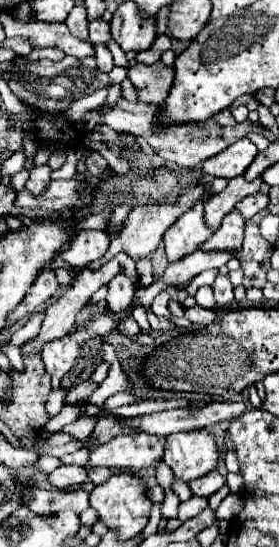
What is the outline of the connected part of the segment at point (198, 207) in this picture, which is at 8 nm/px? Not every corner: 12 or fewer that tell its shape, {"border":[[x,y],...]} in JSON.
{"border":[[201,198],[167,232],[173,262],[197,250],[213,230],[205,224]]}

